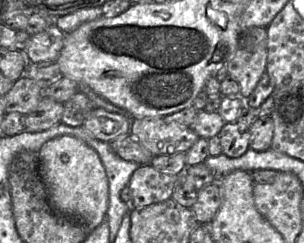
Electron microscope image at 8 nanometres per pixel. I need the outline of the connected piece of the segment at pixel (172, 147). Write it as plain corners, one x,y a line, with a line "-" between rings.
156,117
132,119
130,134
153,156
186,153
200,138
191,127

